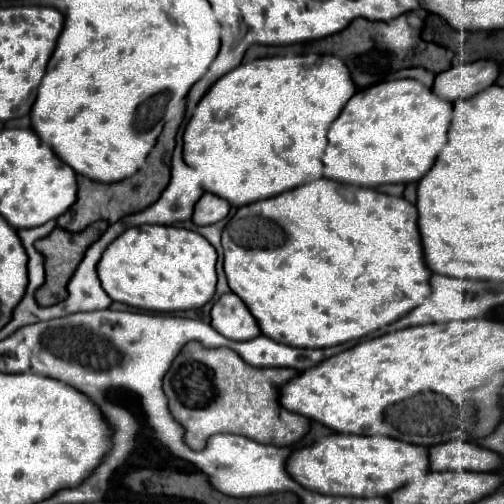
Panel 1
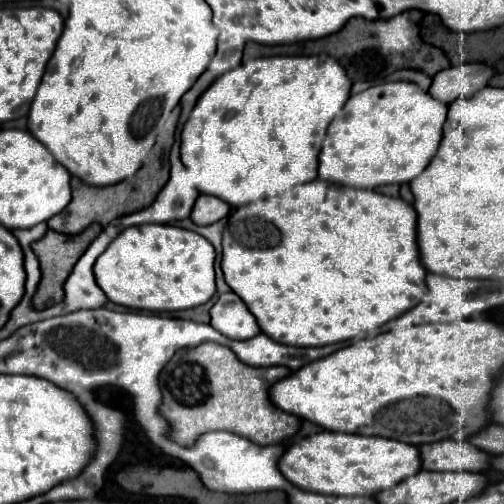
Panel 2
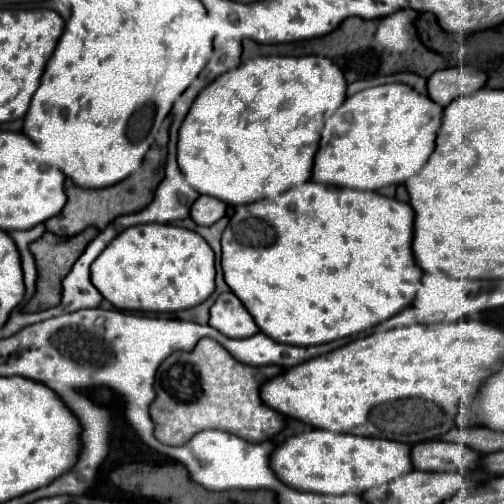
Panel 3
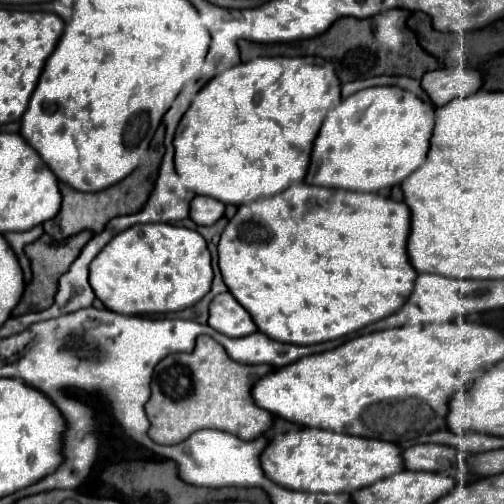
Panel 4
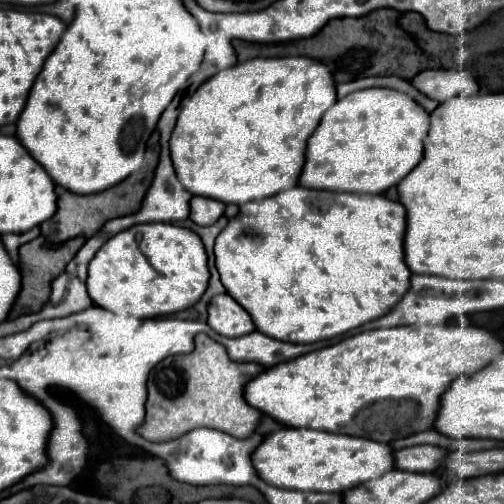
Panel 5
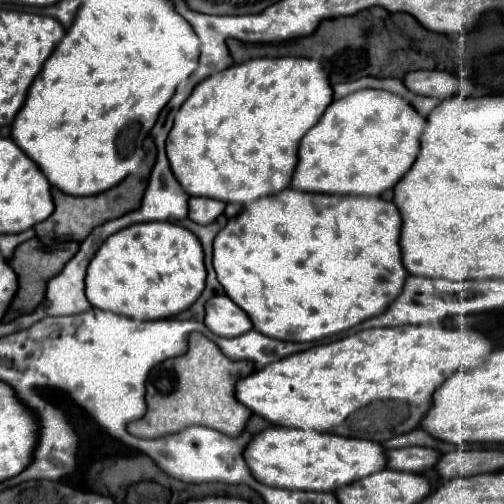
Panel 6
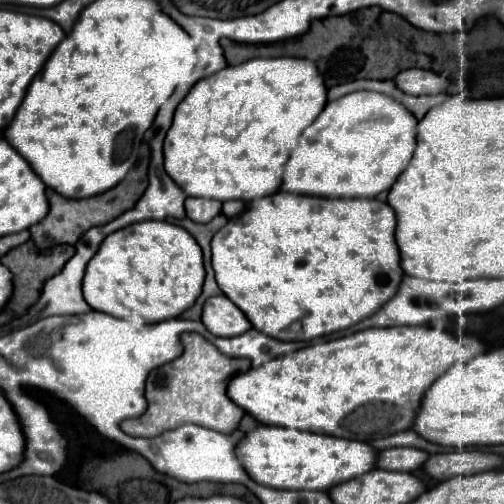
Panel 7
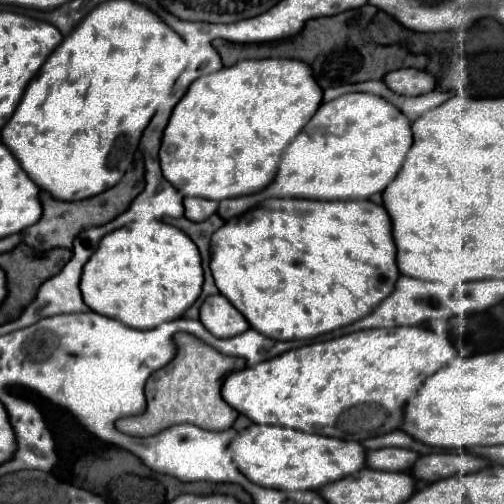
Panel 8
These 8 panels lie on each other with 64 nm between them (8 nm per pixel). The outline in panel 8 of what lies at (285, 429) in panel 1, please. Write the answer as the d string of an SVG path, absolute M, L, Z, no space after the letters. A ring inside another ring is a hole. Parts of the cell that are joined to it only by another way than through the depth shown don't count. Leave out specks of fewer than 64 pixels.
M176 334L174 342L178 346L176 358L164 368L156 370L146 382L146 412L132 418L120 418L116 428L132 436L154 436L176 424L196 424L204 430L228 430L238 418L238 412L224 402L220 390L224 378L246 366L246 360L224 356L210 344L202 342L192 334Z

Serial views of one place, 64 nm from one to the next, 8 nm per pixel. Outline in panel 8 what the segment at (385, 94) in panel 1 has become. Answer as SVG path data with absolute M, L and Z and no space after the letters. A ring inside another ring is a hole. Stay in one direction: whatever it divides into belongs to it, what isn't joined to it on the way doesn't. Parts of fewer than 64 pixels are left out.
M356 92L324 102L304 130L290 142L282 156L280 170L264 192L222 200L218 214L230 220L268 196L284 198L318 198L318 200L360 200L370 198L396 178L410 148L412 122L388 100Z

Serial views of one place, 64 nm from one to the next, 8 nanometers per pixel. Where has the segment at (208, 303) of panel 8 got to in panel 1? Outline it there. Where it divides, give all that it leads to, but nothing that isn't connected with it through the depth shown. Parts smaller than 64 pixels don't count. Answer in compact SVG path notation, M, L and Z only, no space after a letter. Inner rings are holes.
M232 292L222 294L212 306L212 326L230 340L252 340L260 334L256 318Z

